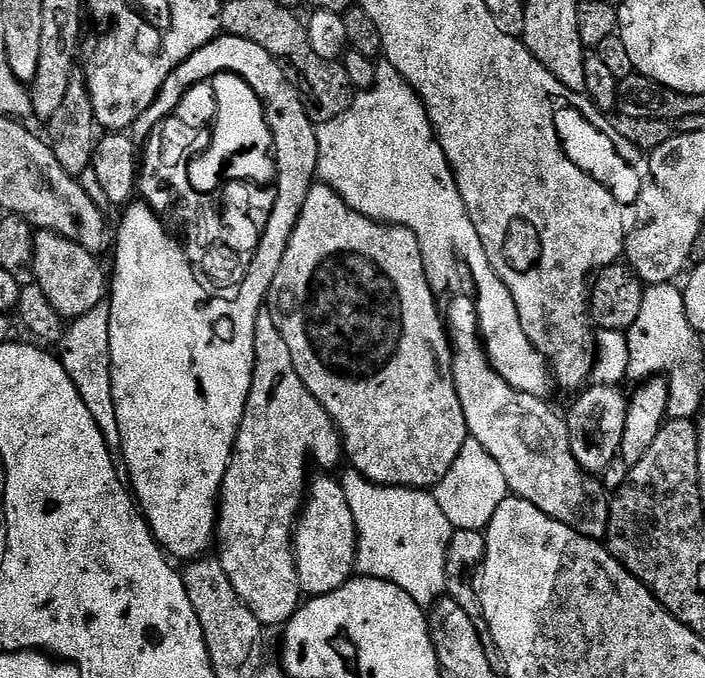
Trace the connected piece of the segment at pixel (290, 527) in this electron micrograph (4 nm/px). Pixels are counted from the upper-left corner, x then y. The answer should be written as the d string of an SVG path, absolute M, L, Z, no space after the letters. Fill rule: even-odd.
M263 315L264 316L260 316L256 320L256 336L254 335L254 363L252 365L252 385L250 386L250 390L248 391L248 397L246 398L246 404L244 406L244 417L242 418L242 422L240 423L240 429L236 431L236 444L232 449L231 459L228 462L228 469L226 470L226 474L224 475L224 480L220 483L220 495L218 497L218 540L220 536L220 558L218 557L218 565L222 569L222 571L225 572L225 576L229 580L229 582L232 583L232 589L235 590L236 595L239 596L241 603L243 603L250 612L252 612L253 617L256 618L260 624L263 624L265 626L271 626L271 624L283 626L287 624L288 620L294 615L296 609L299 608L302 603L300 581L296 578L296 558L294 555L294 525L302 511L302 505L306 499L306 485L310 480L310 475L308 476L308 456L313 456L313 458L316 459L322 467L324 467L321 469L328 470L328 467L330 467L331 464L335 462L336 455L338 457L341 455L342 441L340 438L340 433L336 430L336 425L333 424L332 419L328 417L328 411L326 411L326 409L324 409L323 406L321 406L321 404L319 404L319 402L315 398L313 398L313 396L310 394L310 390L306 390L306 386L302 382L302 378L294 370L294 362L292 361L292 358L290 356L290 350L286 350L286 342L280 334L280 328L278 326L274 326L271 315Z

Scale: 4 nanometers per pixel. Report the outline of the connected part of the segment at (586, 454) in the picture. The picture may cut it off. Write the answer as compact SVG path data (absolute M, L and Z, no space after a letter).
M591 385L585 389L571 406L565 417L571 453L581 469L592 476L604 471L619 455L624 434L624 417L628 409L628 398L615 386Z

